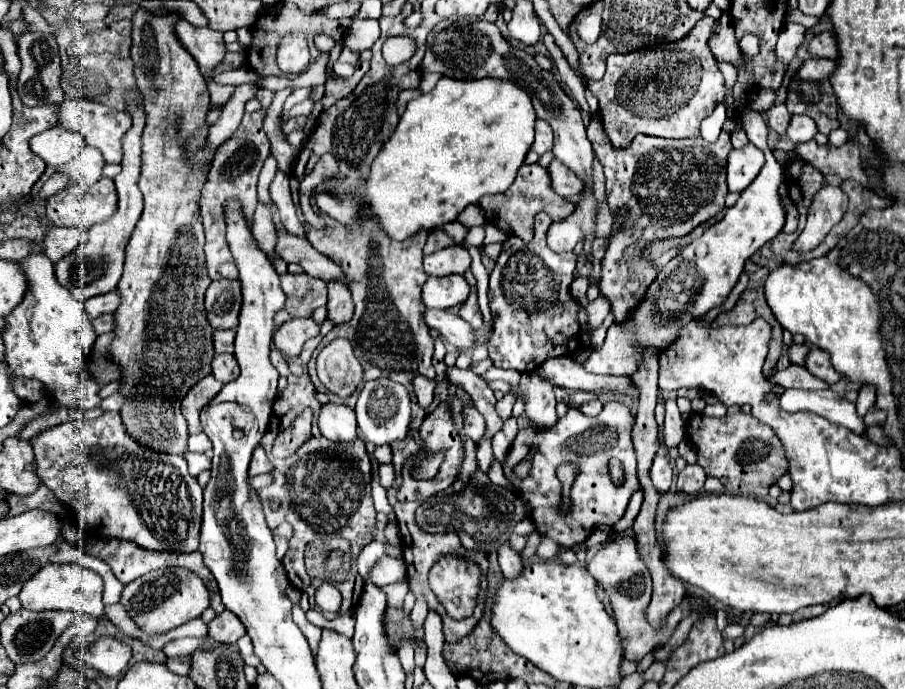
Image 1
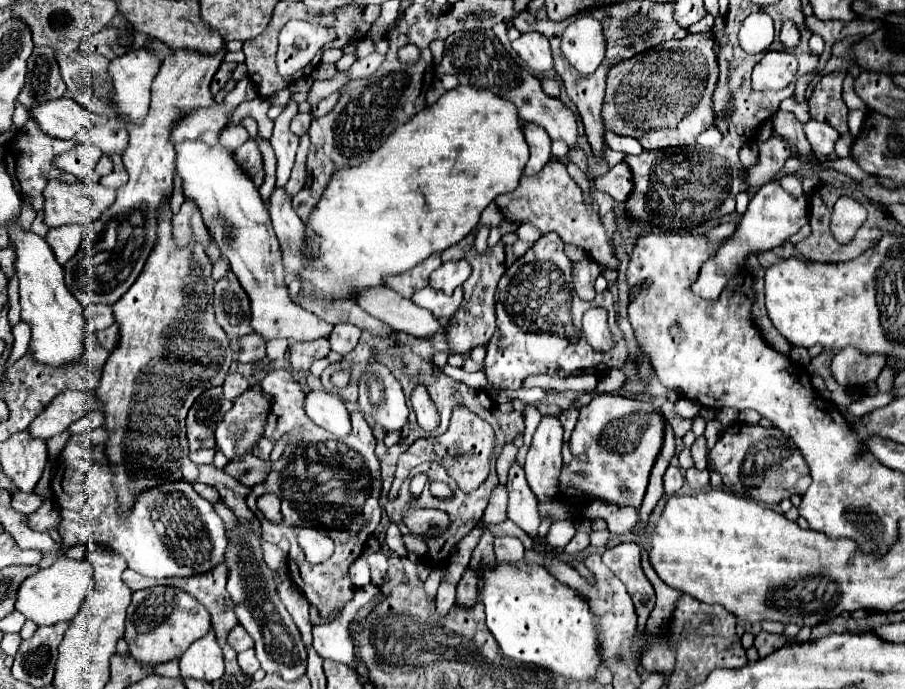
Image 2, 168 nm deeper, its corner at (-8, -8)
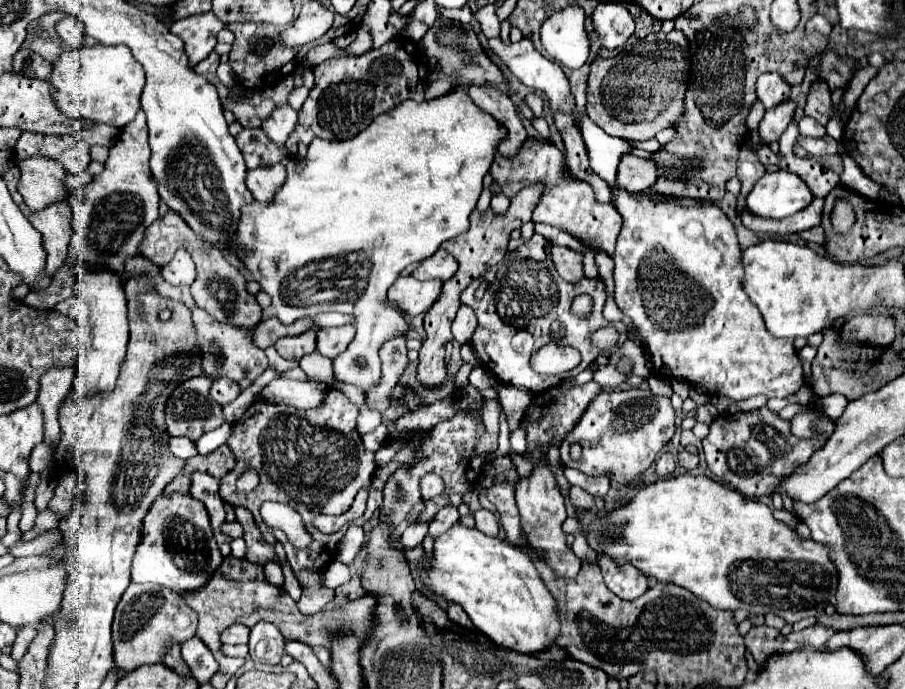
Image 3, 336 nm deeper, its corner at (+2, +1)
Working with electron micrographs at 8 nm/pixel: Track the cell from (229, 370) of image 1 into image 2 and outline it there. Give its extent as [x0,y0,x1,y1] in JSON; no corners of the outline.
[223,373,249,401]

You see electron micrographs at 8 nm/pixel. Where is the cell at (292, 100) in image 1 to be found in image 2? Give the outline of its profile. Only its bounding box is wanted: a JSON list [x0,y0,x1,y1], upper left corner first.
[271,103,299,185]

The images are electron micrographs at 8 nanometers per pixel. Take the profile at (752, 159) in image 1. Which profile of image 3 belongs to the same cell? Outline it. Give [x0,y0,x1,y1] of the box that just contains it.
[759,100,795,144]

